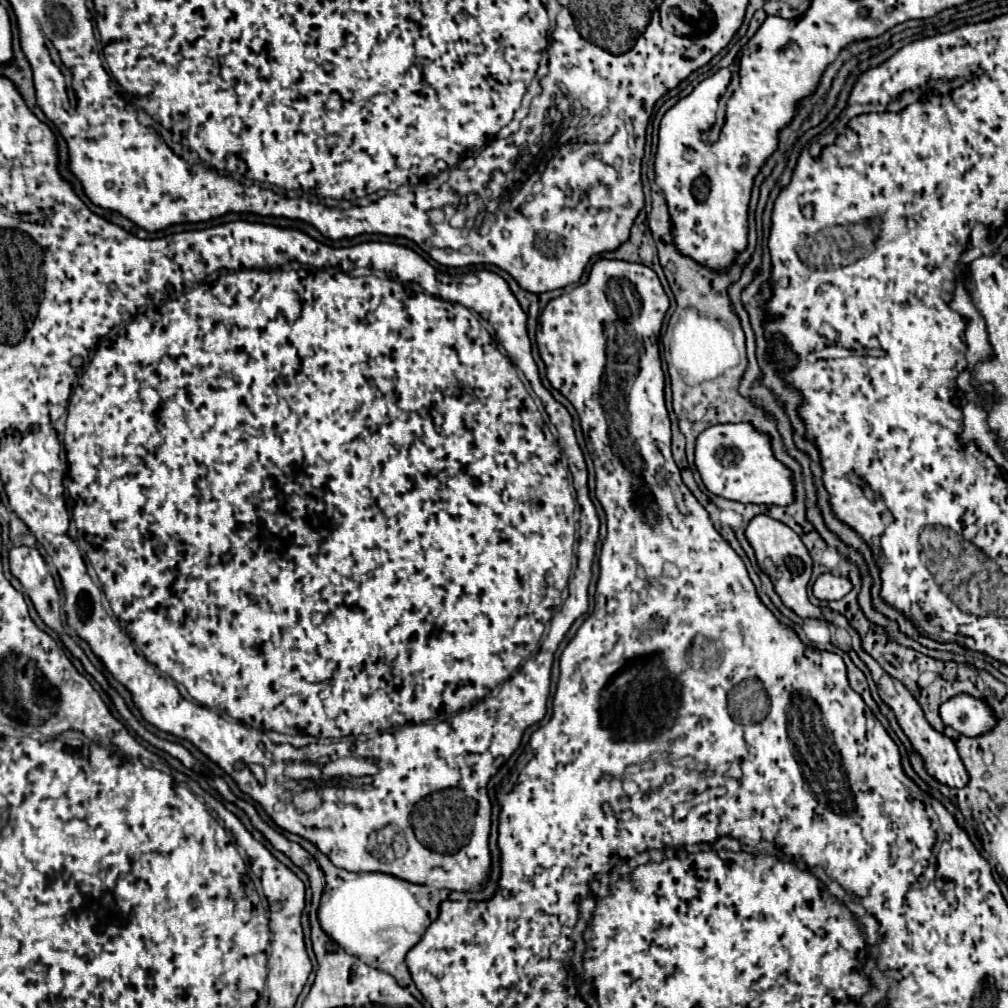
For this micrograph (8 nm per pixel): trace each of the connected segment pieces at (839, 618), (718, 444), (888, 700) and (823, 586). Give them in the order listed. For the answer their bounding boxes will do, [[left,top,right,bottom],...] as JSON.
[[746,515,848,627],[696,423,794,505],[852,631,968,787],[812,573,852,601]]

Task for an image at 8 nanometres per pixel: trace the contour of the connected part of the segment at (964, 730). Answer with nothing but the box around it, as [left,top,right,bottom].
[940,695,994,735]

